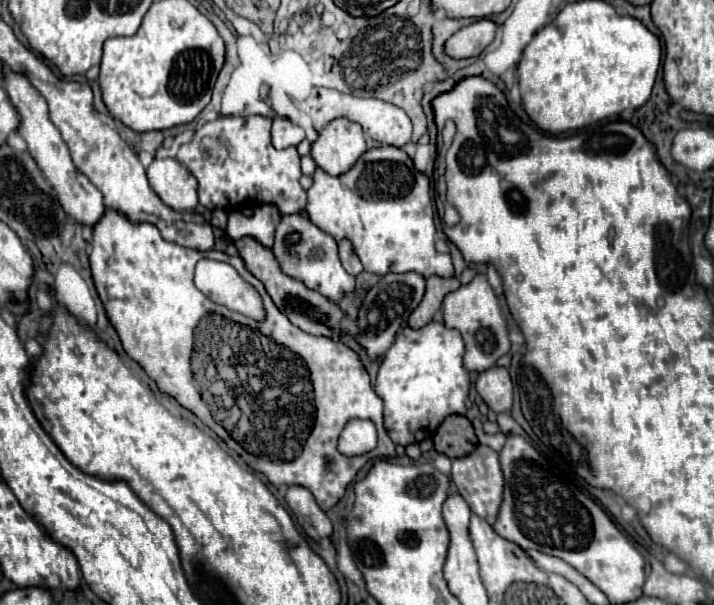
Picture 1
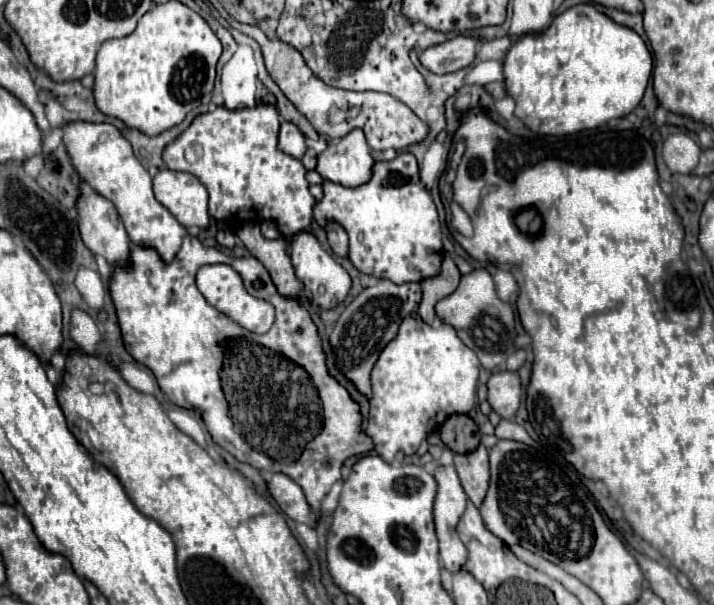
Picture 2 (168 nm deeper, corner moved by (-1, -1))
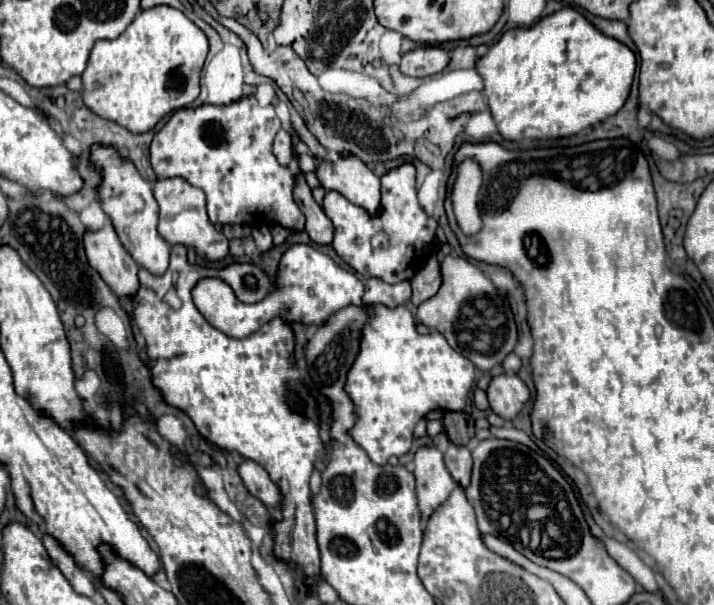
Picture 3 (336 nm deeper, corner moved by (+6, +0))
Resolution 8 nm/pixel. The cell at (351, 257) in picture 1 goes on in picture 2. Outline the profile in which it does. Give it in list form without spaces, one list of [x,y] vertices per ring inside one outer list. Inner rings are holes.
[[[331,221],[331,223],[325,227],[325,231],[327,231],[329,245],[331,245],[333,253],[339,255],[339,257],[343,257],[343,259],[347,259],[347,255],[349,255],[349,241],[347,241],[345,229],[343,229],[341,225],[337,225],[337,223]]]

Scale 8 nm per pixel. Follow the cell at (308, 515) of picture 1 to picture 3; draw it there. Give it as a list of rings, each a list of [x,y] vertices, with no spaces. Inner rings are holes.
[[[244,460],[238,466],[238,474],[240,474],[244,486],[248,488],[248,492],[252,496],[256,496],[262,504],[266,504],[266,506],[278,506],[280,504],[280,490],[270,480],[268,472],[260,464],[256,464],[252,460]]]

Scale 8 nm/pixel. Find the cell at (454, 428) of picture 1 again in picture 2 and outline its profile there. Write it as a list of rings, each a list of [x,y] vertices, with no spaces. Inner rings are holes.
[[[451,415],[443,423],[439,437],[453,453],[471,453],[479,445],[479,429],[469,415]]]

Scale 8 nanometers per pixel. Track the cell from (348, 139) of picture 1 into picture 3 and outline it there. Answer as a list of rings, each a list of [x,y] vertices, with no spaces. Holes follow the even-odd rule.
[[[344,156],[334,164],[322,162],[316,176],[326,192],[336,190],[368,214],[380,214],[380,178],[356,156]]]

